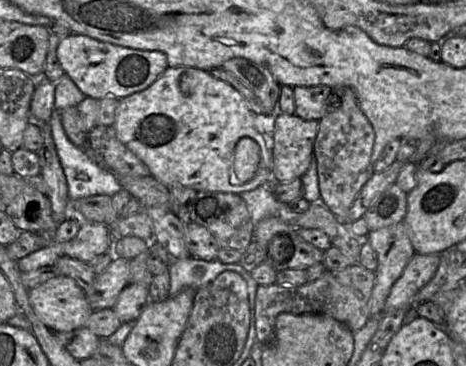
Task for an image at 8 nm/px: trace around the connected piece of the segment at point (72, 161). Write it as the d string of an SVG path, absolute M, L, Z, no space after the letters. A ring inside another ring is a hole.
M56 109L48 123L66 177L70 202L94 195L113 197L123 188L116 174L99 167L87 156L84 149L76 147L69 140Z

